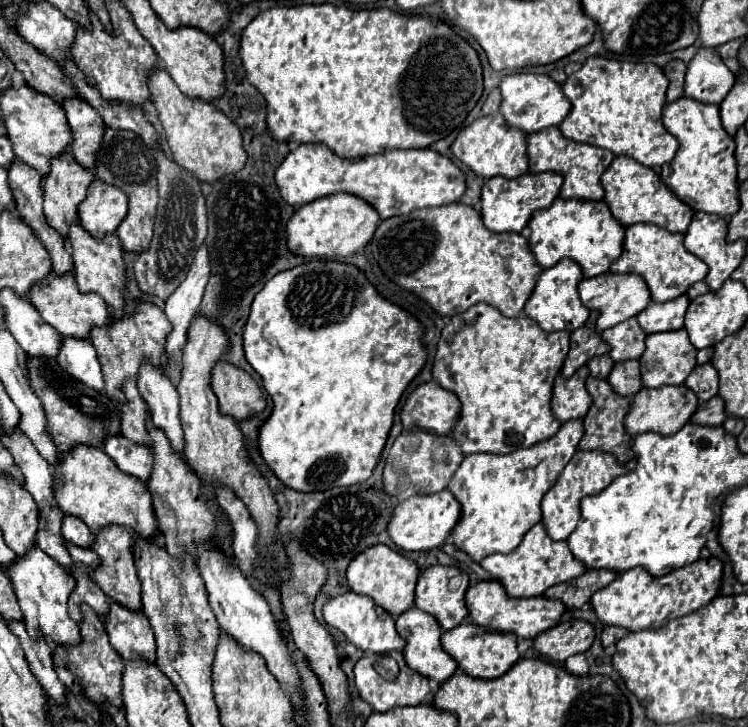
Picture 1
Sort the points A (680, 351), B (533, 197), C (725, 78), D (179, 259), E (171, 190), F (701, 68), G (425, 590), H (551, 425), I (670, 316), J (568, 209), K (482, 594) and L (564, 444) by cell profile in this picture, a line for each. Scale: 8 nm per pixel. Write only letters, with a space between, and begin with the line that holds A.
A
B
C F
D E
G
H
I
J
K
L

